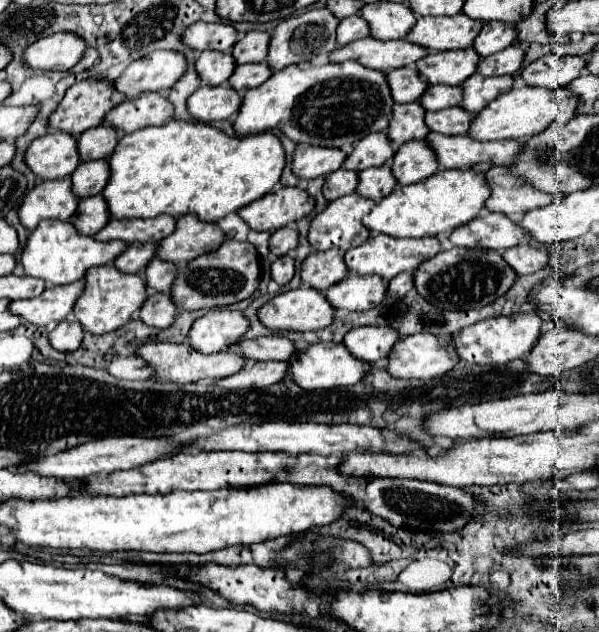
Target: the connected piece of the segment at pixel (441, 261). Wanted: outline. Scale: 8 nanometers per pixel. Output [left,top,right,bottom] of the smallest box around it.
[412,247,516,311]

